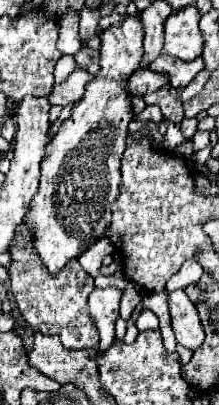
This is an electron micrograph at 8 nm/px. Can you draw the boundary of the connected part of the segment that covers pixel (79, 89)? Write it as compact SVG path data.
M77 68L63 84L55 84L53 86L53 92L49 94L49 102L51 104L61 104L61 106L67 106L67 104L77 104L83 94L85 94L85 84L93 78L93 74Z

